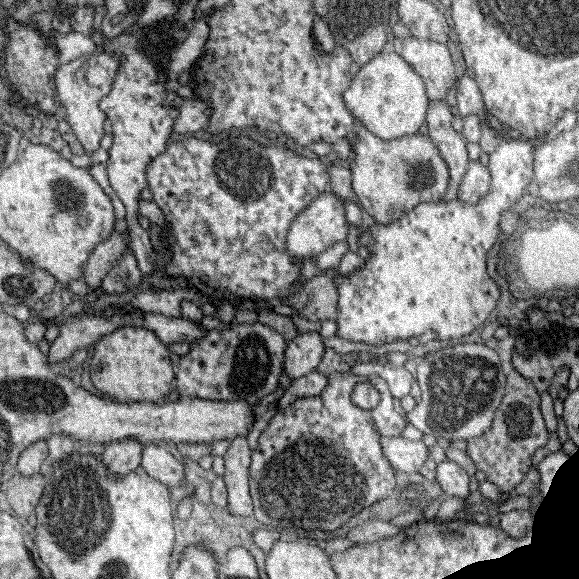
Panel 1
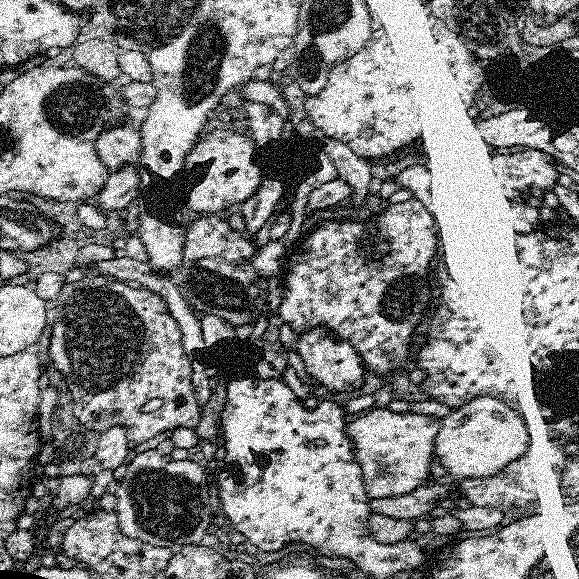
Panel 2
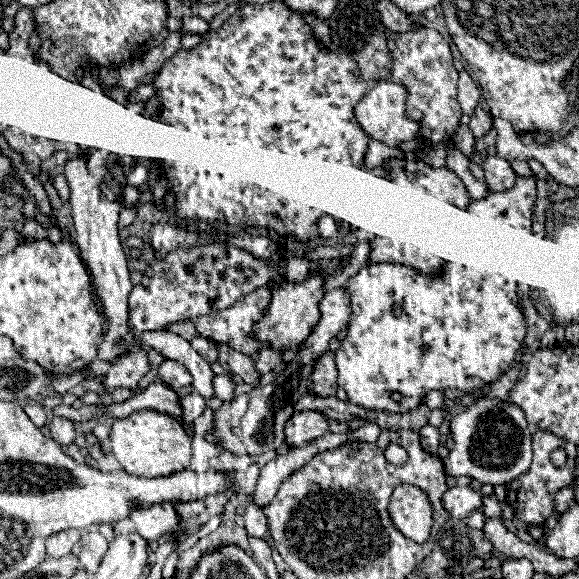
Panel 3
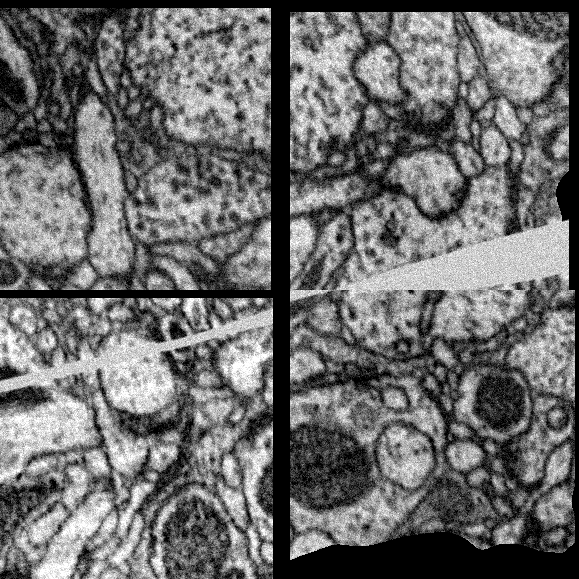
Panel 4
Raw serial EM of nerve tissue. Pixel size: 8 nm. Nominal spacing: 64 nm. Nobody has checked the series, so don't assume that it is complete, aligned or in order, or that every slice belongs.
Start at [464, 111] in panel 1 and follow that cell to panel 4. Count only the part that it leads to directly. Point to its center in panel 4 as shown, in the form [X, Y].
[468, 63]

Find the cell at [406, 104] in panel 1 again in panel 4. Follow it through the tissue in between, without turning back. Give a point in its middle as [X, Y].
[377, 72]

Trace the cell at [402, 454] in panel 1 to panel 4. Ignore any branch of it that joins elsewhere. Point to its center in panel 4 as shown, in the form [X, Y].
[463, 455]

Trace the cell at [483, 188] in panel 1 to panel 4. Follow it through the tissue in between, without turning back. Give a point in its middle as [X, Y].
[495, 149]

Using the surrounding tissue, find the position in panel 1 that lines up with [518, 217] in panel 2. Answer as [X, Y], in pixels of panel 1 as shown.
[181, 125]

